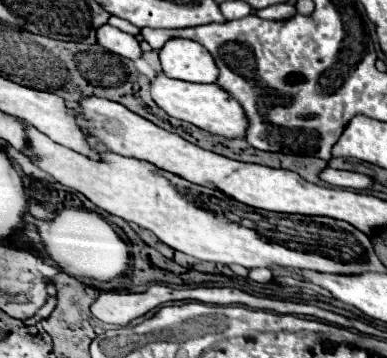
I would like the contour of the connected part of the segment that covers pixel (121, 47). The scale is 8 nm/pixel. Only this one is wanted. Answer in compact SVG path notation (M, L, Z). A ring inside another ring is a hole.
M103 24L97 30L97 44L103 46L105 50L113 52L113 54L123 56L123 58L135 60L141 56L141 48L139 48L137 38L131 34L125 34L119 28L113 28L109 24Z

